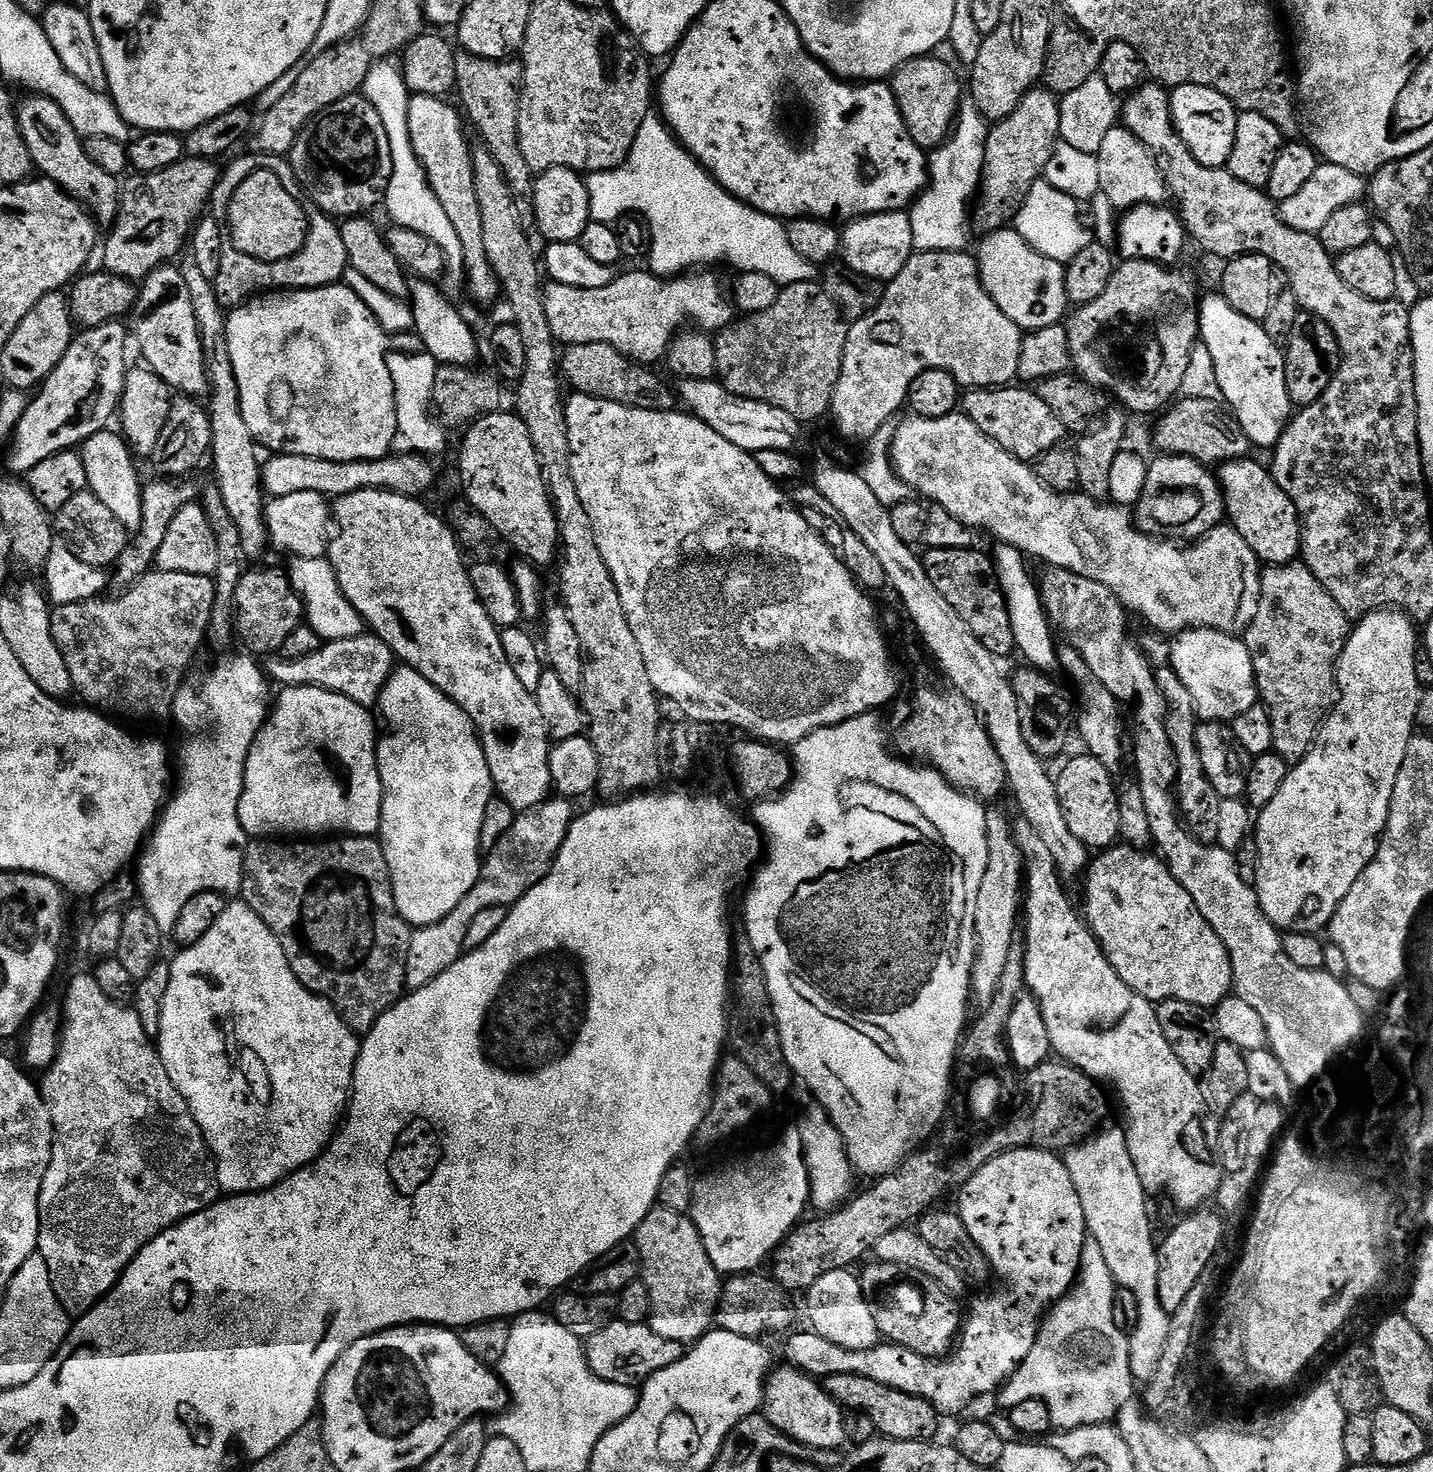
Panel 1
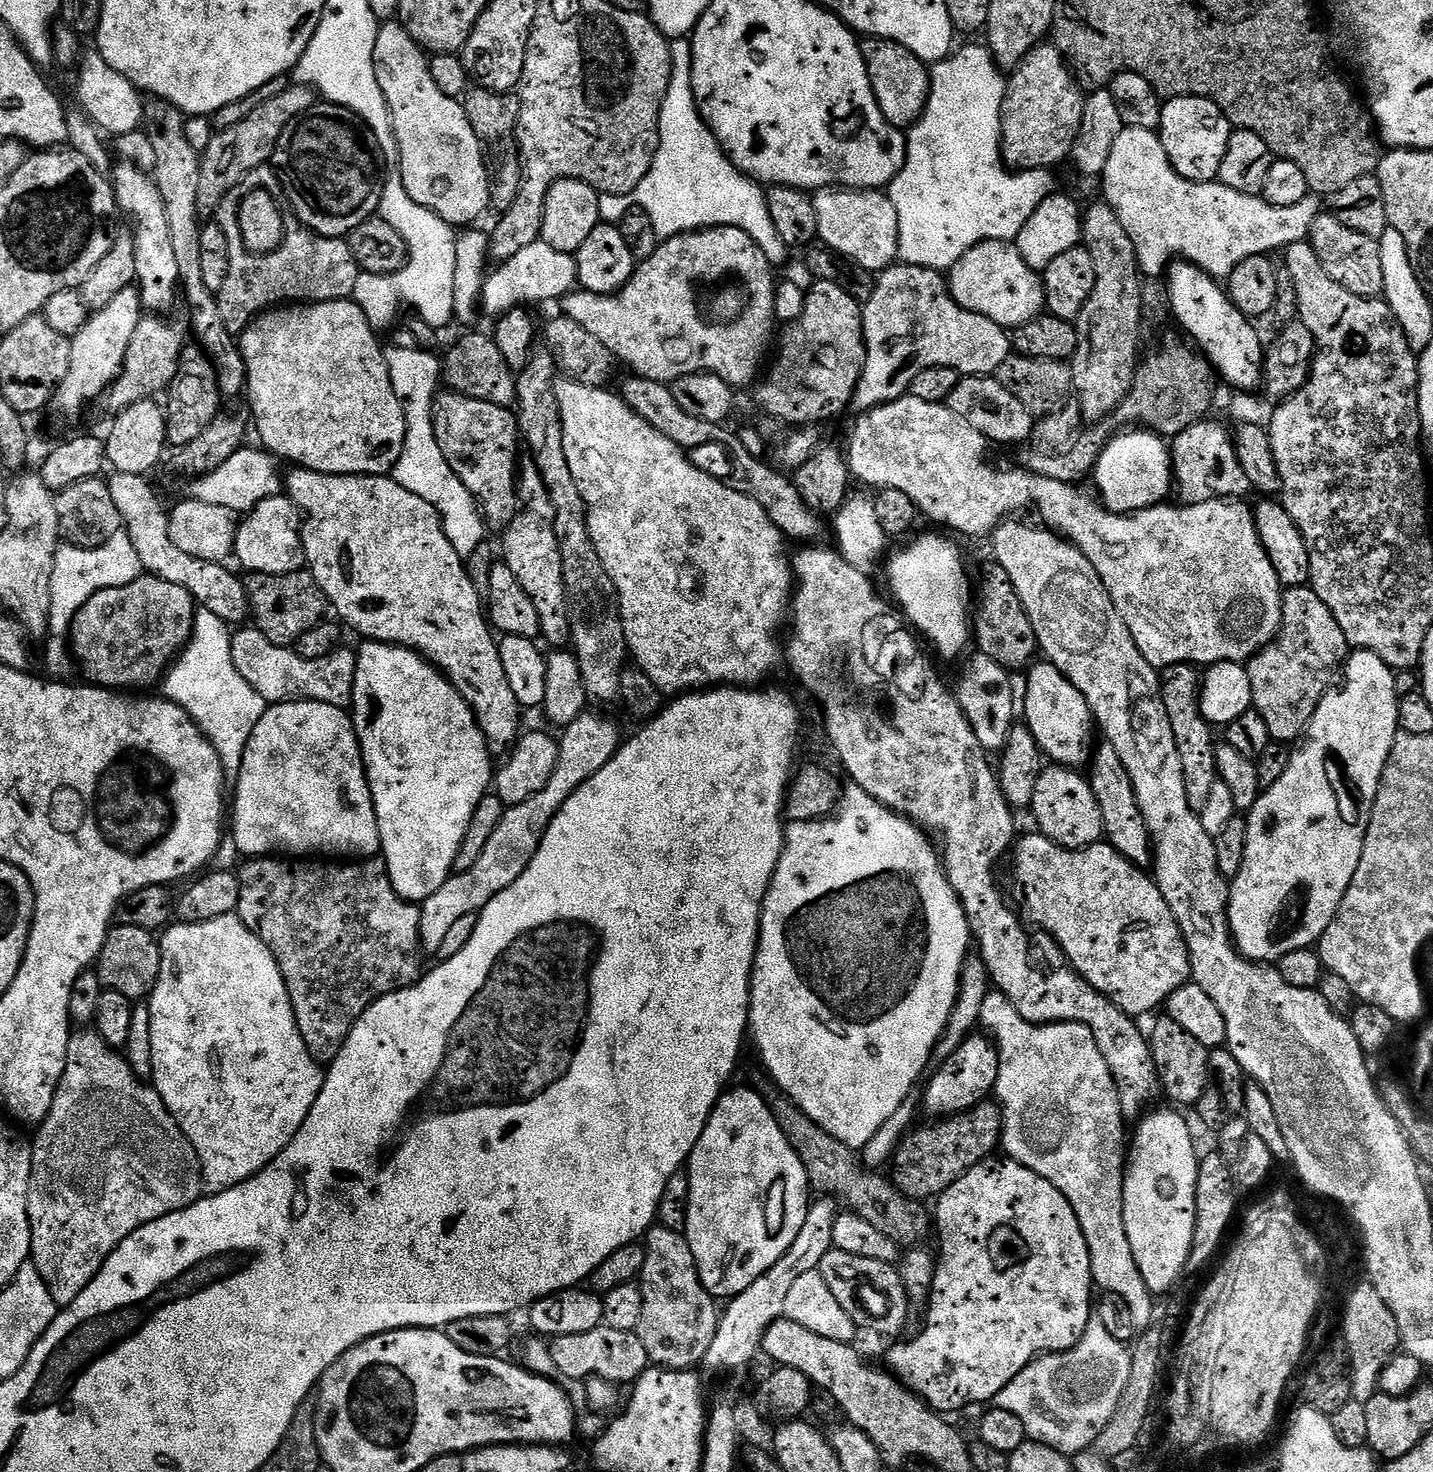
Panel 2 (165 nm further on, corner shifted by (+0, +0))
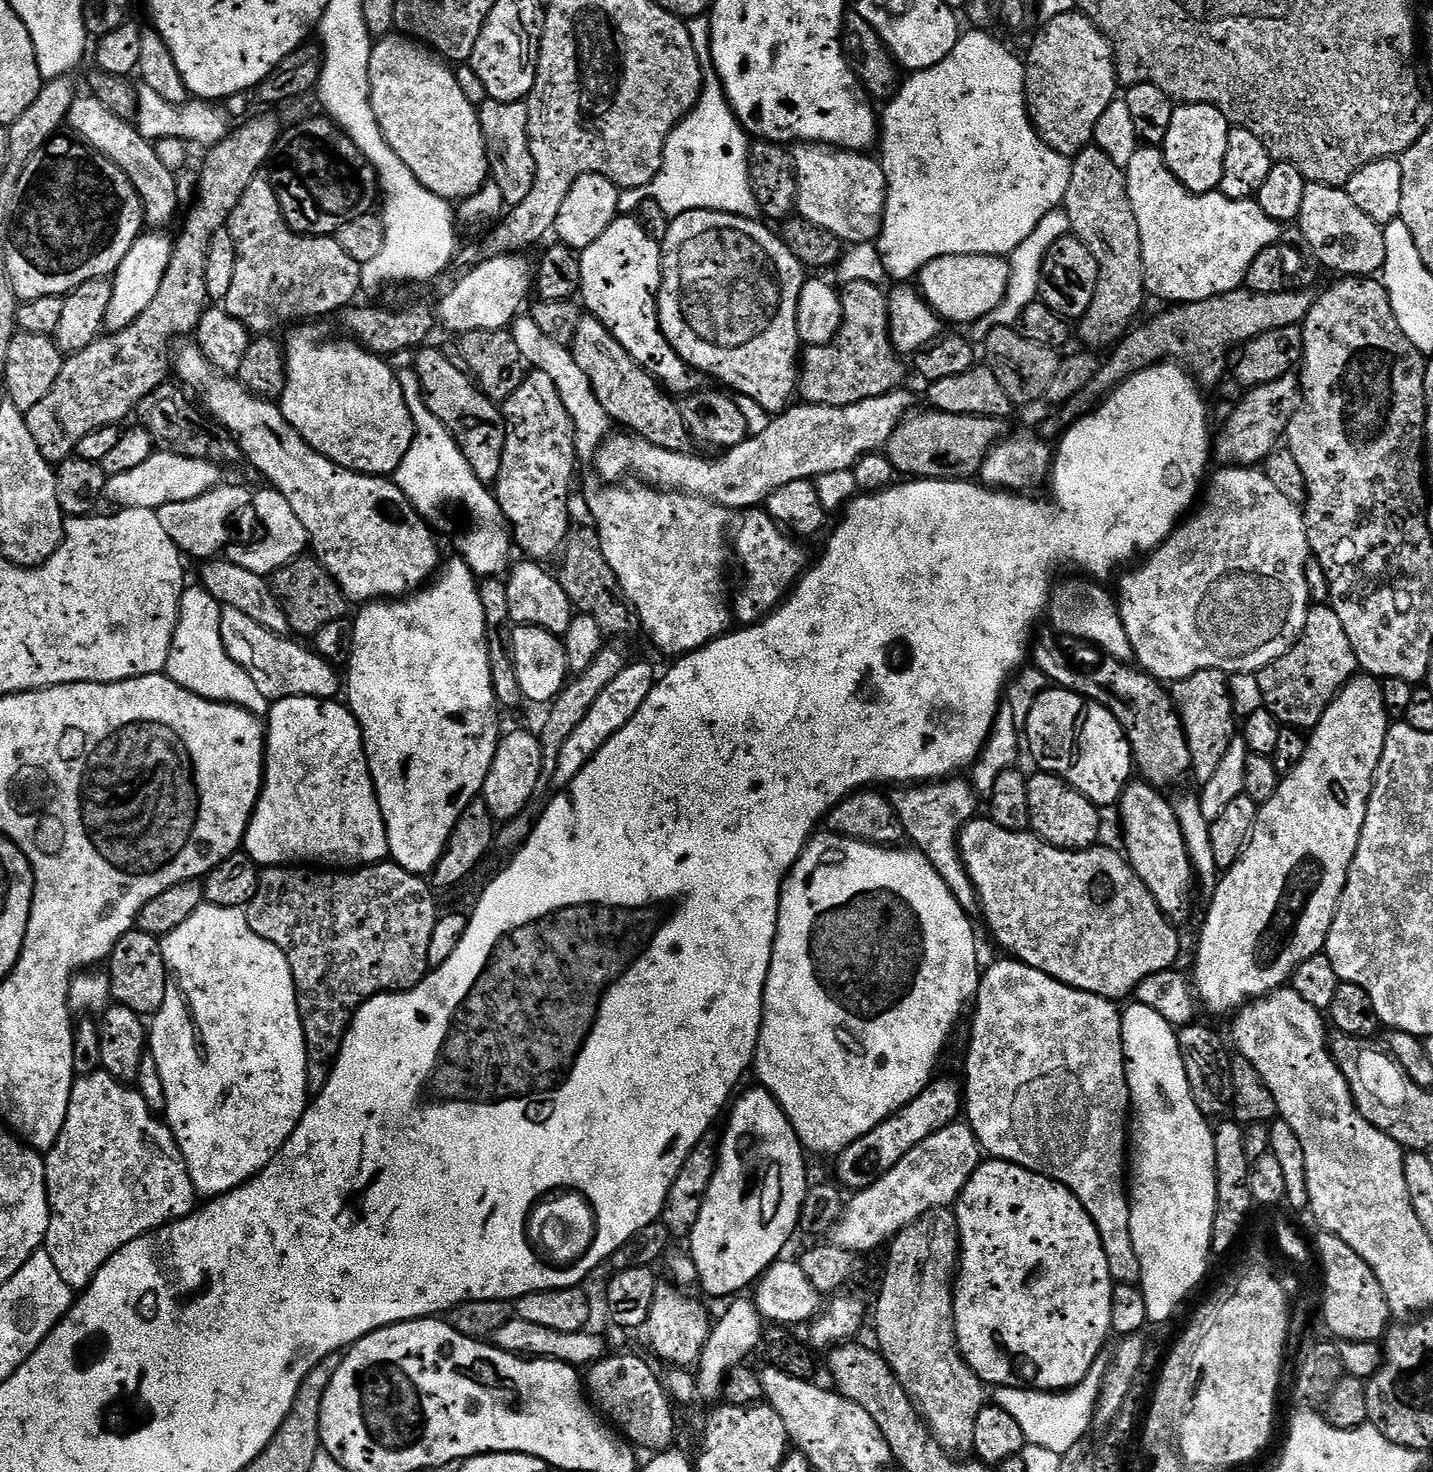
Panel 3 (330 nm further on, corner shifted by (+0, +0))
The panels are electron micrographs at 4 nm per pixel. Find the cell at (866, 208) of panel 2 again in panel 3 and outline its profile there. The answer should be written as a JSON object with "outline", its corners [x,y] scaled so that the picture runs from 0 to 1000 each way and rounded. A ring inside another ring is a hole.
{"outline":[[[561,96],[556,101],[558,101],[553,103],[553,112],[555,114],[555,141],[558,146],[568,151],[568,154],[574,154],[574,156],[579,156],[579,159],[588,163],[590,166],[609,165],[617,153],[617,138],[620,134],[616,111],[613,108],[608,109],[608,105],[582,101],[580,98]]]}

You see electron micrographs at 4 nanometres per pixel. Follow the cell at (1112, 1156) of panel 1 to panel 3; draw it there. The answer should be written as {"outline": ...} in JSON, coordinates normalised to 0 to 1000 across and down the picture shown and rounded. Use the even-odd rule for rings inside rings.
{"outline":[[[708,651],[695,652],[686,658],[684,672],[681,674],[680,685],[681,691],[678,693],[678,707],[676,709],[676,736],[674,734],[674,761],[678,764],[680,770],[684,774],[684,779],[690,786],[704,788],[714,793],[718,793],[726,799],[732,799],[742,804],[754,815],[755,819],[765,832],[772,849],[772,857],[775,857],[777,870],[793,871],[796,868],[794,855],[791,852],[791,844],[789,841],[789,810],[786,806],[786,783],[789,780],[789,751],[790,744],[787,740],[786,724],[784,724],[784,709],[783,708],[782,685],[778,681],[766,675],[756,674],[744,670],[729,660],[722,659],[718,655]]]}

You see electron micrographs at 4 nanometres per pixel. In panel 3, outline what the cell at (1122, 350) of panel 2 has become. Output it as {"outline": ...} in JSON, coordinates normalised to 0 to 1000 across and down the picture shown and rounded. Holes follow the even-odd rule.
{"outline":[[[760,99],[755,101],[748,109],[747,126],[744,126],[741,142],[746,146],[747,160],[752,161],[766,178],[766,197],[763,197],[763,205],[761,205],[758,213],[753,218],[752,228],[760,234],[757,234],[760,237],[775,237],[781,234],[782,230],[786,228],[791,221],[793,219],[793,214],[798,207],[798,201],[800,202],[797,162],[794,159],[794,148],[791,148],[791,140],[789,140],[785,115],[777,113],[777,110],[772,107],[768,101]]]}

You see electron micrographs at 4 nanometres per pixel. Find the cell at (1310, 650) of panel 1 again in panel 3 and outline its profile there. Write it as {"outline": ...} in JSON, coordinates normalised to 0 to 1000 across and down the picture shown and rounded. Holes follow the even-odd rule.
{"outline":[[[919,410],[913,414],[910,430],[905,438],[878,457],[882,480],[893,489],[894,493],[915,496],[924,487],[936,467],[947,457],[946,445],[942,439],[942,433],[939,433],[936,420],[934,420],[929,410]]]}

